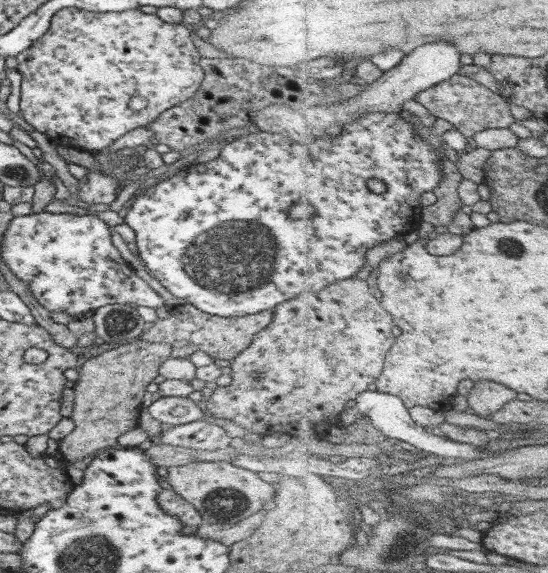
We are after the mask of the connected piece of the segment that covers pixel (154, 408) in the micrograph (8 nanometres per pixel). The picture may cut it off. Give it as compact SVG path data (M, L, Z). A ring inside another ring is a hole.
M161 397L149 407L150 416L162 424L185 425L202 419L207 413L203 406L186 397Z

